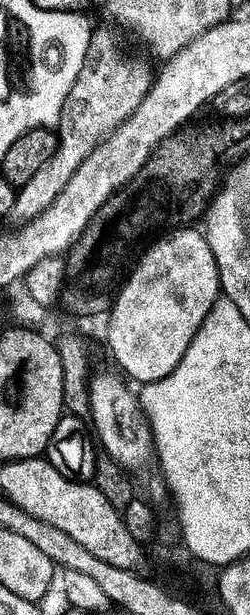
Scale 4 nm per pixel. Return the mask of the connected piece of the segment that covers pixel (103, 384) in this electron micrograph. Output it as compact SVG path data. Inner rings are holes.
M119 373L100 374L91 379L90 419L96 425L99 445L120 466L128 470L140 470L154 458L154 439L148 416L140 404L139 397L128 391L129 383ZM96 378L96 379L95 379ZM124 382L125 383L124 383ZM128 385L128 386L127 386Z

